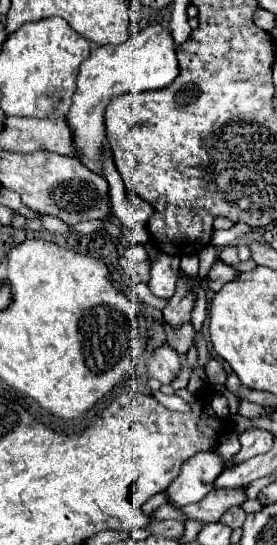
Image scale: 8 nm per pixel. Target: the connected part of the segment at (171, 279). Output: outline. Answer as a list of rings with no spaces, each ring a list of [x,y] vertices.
[[[161,253],[157,261],[151,263],[149,289],[159,299],[171,299],[179,281],[179,257]]]

